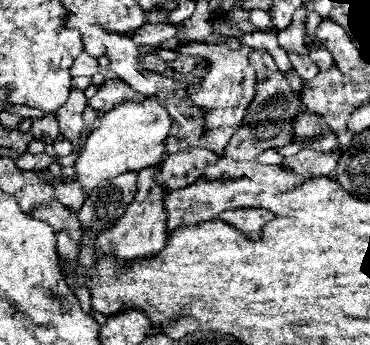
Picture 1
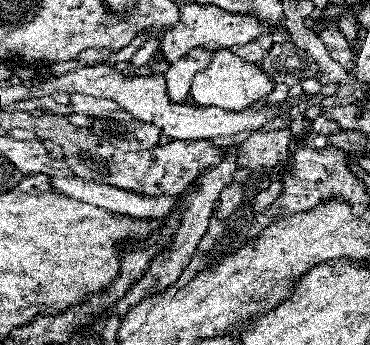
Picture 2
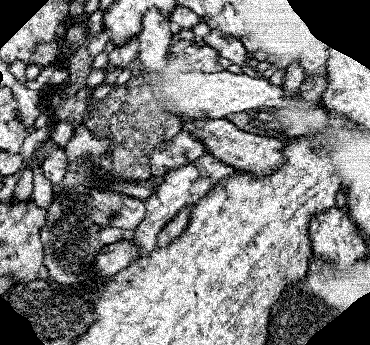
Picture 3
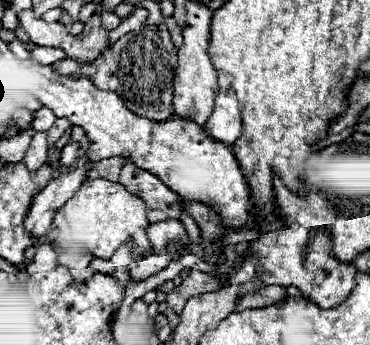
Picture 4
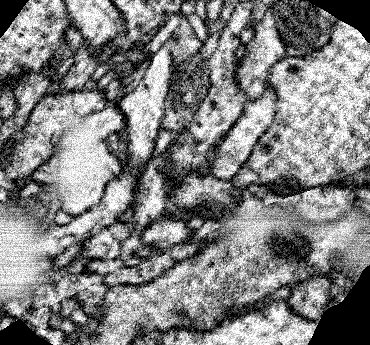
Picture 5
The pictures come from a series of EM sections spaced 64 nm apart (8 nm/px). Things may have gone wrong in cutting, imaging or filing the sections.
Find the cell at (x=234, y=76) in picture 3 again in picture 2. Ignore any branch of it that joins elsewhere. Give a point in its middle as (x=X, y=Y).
(x=231, y=84)

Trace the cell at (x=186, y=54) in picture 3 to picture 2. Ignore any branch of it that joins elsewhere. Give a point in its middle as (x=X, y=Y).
(x=253, y=52)

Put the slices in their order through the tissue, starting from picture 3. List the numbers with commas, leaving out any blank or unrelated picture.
3, 1, 4, 5, 2

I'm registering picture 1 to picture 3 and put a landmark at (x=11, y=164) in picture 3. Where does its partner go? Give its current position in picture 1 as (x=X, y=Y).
(x=295, y=33)

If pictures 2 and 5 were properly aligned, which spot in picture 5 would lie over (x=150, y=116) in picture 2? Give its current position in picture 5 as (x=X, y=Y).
(x=153, y=114)

